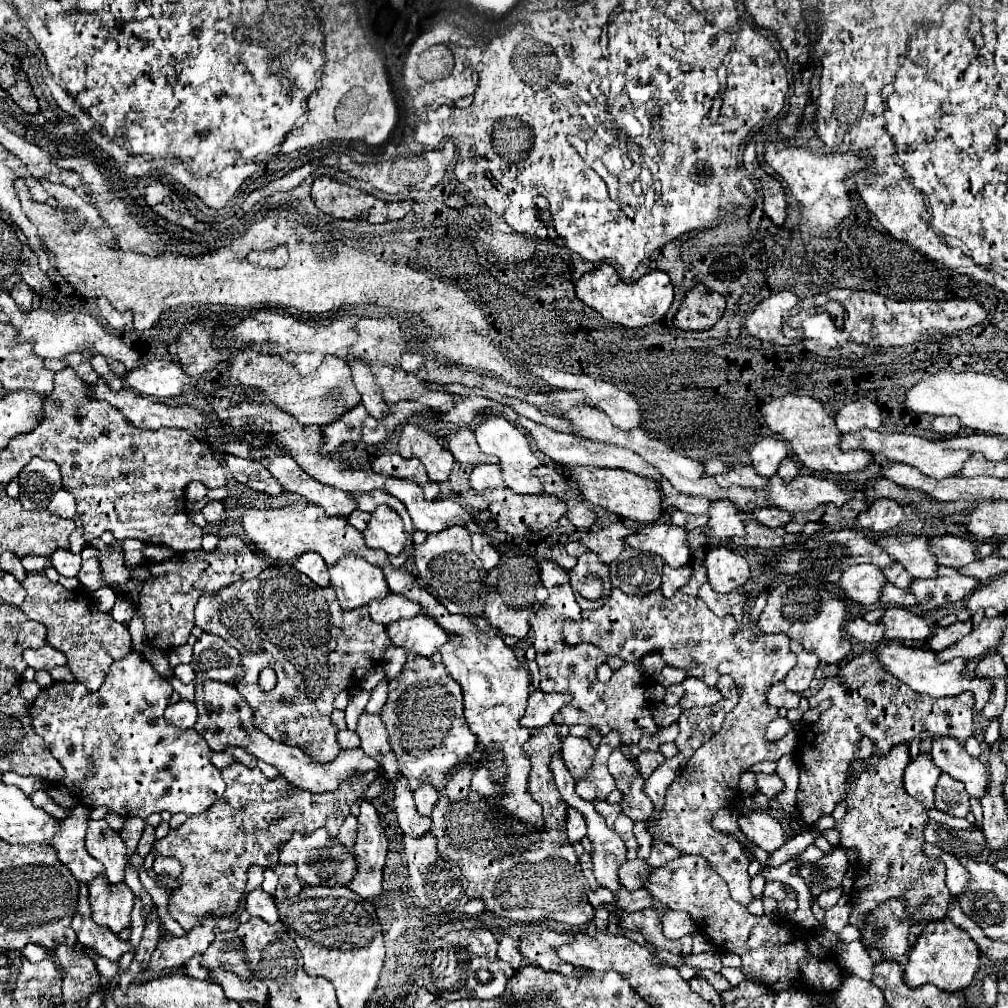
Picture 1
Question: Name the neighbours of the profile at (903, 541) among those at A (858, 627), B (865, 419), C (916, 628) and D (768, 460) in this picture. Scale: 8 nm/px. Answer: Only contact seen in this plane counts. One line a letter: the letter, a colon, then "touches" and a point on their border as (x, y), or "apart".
A: apart
B: apart
C: apart
D: apart

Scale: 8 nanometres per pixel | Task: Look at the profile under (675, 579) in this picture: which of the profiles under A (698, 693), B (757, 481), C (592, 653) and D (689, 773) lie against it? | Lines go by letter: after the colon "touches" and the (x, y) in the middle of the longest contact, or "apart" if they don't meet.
A: apart
B: apart
C: apart
D: touches (670, 597)

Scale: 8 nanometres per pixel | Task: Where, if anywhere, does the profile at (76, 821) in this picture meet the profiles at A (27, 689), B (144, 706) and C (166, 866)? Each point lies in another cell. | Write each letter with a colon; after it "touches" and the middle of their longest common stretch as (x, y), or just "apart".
A: apart
B: touches (85, 805)
C: apart

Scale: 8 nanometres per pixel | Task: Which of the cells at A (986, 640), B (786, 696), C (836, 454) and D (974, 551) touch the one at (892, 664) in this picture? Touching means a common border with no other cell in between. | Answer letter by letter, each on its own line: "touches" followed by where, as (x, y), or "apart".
A: touches (950, 659)
B: apart
C: apart
D: apart

